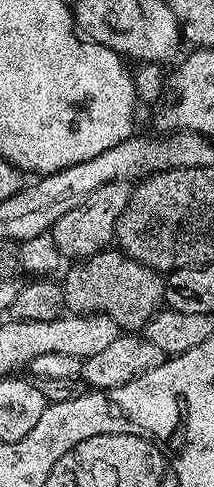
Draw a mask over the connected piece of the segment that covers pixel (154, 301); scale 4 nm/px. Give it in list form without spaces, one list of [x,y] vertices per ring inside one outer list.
[[[116,247],[104,249],[101,253],[90,257],[74,260],[70,265],[73,266],[70,267],[69,274],[63,277],[65,308],[70,314],[102,313],[115,319],[115,323],[123,331],[141,331],[153,316],[161,312],[165,305],[165,277],[156,269],[131,259]]]

